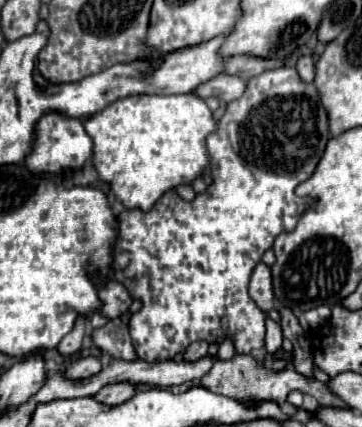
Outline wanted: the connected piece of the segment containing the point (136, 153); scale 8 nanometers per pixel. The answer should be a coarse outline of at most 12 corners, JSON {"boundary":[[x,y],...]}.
{"boundary":[[131,95],[85,119],[93,165],[149,211],[209,167],[195,95]]}

